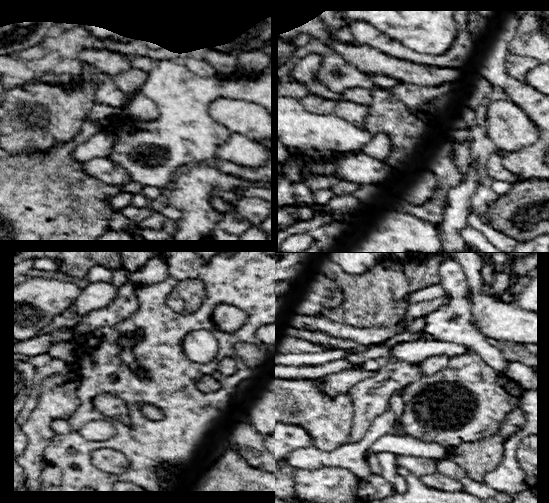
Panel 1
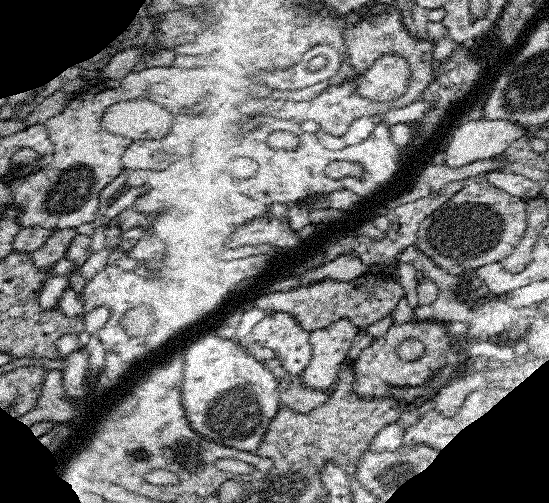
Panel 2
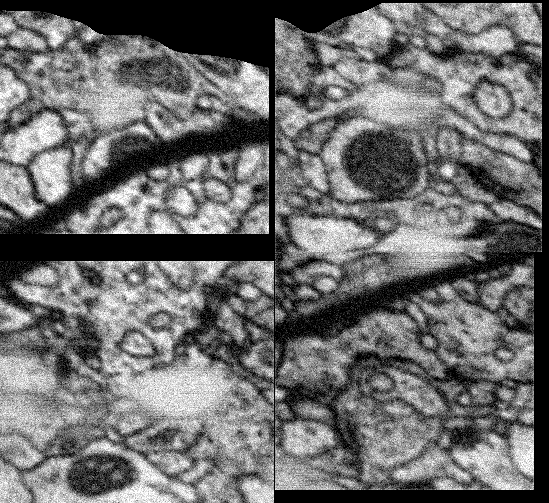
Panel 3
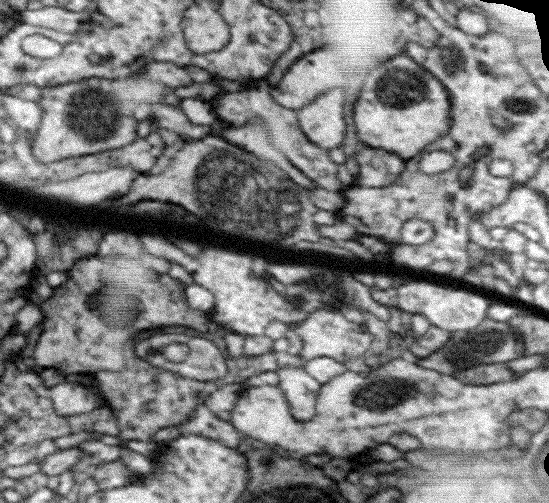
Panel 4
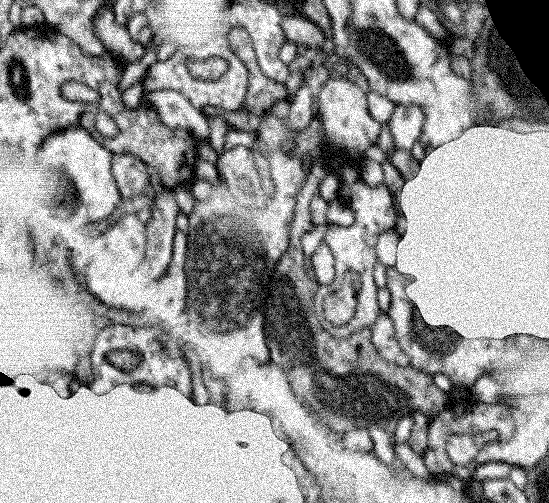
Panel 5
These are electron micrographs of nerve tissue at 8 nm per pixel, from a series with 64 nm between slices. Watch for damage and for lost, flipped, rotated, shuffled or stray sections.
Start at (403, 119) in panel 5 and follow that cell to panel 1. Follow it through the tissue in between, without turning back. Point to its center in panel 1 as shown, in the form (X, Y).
(252, 121)

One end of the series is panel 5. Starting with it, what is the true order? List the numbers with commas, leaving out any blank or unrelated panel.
5, 4, 3, 2, 1

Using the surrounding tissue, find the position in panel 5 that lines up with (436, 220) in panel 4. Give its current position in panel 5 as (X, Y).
(155, 98)

